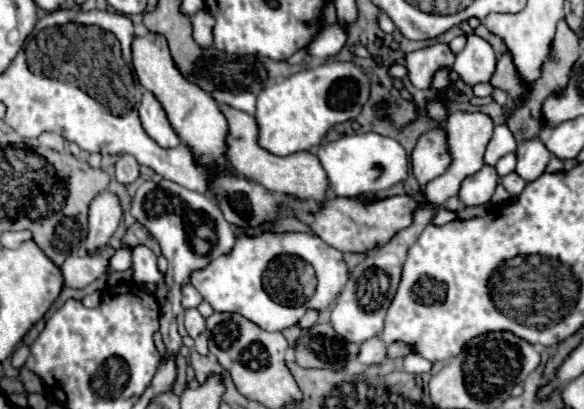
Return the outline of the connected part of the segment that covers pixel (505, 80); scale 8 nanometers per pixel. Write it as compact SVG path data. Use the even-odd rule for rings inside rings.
M509 52L497 60L497 70L491 76L491 84L505 90L509 96L517 96L517 92L521 92L521 86L517 84L517 72L513 72L513 60L509 60Z

